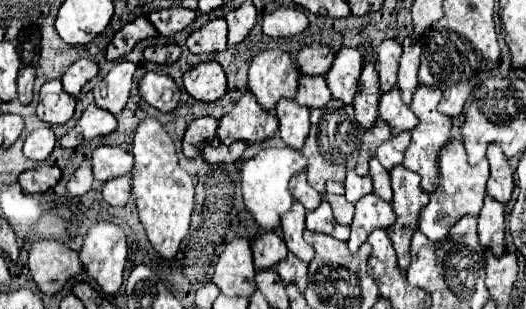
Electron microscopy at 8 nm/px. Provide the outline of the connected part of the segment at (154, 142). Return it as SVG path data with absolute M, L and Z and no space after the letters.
M145 118L137 130L135 130L135 142L133 142L133 158L135 166L129 176L119 176L103 184L103 200L111 206L125 206L131 196L131 186L133 186L133 196L139 212L139 220L145 228L145 234L157 254L165 260L173 260L181 240L189 232L189 218L193 212L193 196L195 188L191 182L191 176L181 170L177 164L177 154L175 146L169 138L169 134L163 130L163 126L155 118Z

